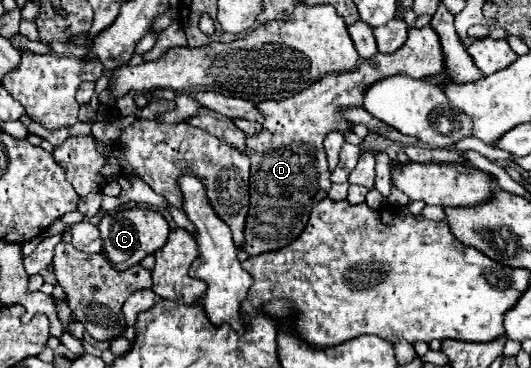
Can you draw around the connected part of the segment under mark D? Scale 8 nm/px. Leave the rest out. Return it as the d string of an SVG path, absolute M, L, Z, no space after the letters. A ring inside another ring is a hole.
M431 26L425 28L409 28L409 38L407 42L395 52L395 54L381 54L377 52L373 58L363 60L355 70L351 72L343 72L343 74L333 74L333 76L325 76L323 80L311 84L309 88L305 88L303 92L285 98L285 100L265 100L257 104L259 114L263 116L263 124L261 124L261 132L247 136L245 140L245 148L247 148L247 156L251 160L251 208L249 208L249 218L245 224L245 246L243 250L249 256L259 256L265 252L273 252L279 248L289 246L293 240L299 238L299 234L305 230L311 208L321 202L323 198L327 198L327 192L331 188L331 172L327 168L327 156L325 156L325 148L323 148L323 140L329 132L349 132L353 130L353 126L343 118L343 110L345 108L353 108L353 106L363 106L363 94L369 86L373 86L375 82L395 76L395 74L405 74L409 78L421 80L421 78L429 78L435 74L443 72L443 60L441 60L441 46L437 40L437 34L433 32ZM257 202L281 202L281 210L257 210Z

